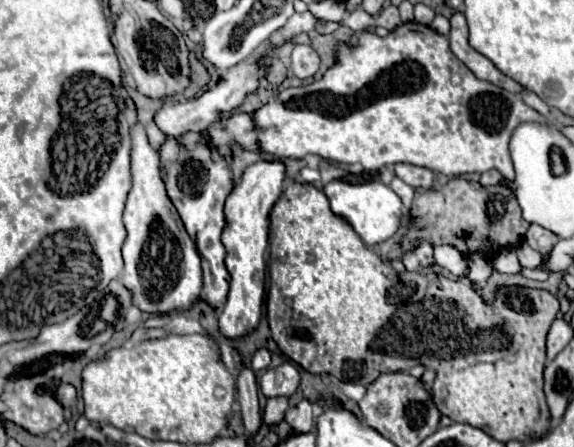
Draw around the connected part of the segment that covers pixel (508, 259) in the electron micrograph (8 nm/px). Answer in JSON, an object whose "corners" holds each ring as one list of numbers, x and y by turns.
{"corners":[[504,249,500,253,500,257,494,261,494,269,498,273,520,273,522,265,518,263,518,257,516,257,516,251,514,249]]}

